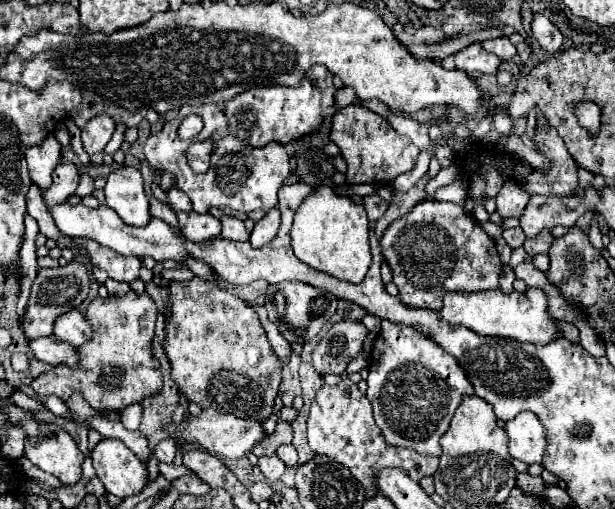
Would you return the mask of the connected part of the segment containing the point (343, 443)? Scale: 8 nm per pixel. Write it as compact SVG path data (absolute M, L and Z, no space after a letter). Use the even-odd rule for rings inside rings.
M344 378L336 386L324 384L316 394L308 416L308 442L316 454L324 454L350 468L350 472L362 482L366 490L374 486L374 472L386 466L404 468L414 482L418 482L422 476L434 474L438 468L438 458L434 456L422 456L408 448L390 448L372 418L370 400L348 378Z

